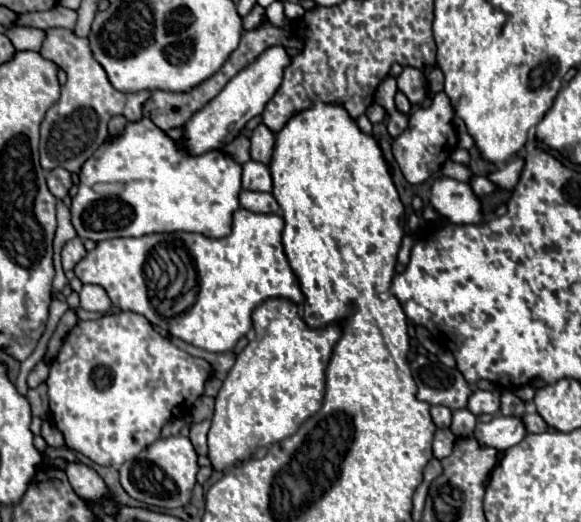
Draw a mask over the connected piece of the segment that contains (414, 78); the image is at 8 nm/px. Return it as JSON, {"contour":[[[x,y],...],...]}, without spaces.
{"contour":[[[406,66],[402,70],[402,74],[398,76],[398,90],[412,102],[412,104],[420,104],[426,94],[428,94],[428,84],[424,74],[418,68],[410,68]]]}

